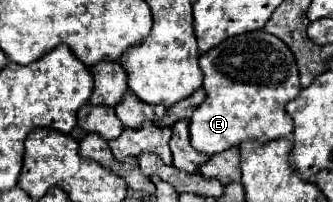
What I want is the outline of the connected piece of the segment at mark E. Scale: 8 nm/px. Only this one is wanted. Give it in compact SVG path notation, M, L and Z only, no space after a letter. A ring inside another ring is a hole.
M263 30L249 32L243 38L233 36L201 54L199 66L205 74L203 88L207 98L193 110L189 120L191 146L195 150L211 156L245 140L271 142L291 136L293 120L285 112L285 104L297 98L301 88L295 58L283 40Z

